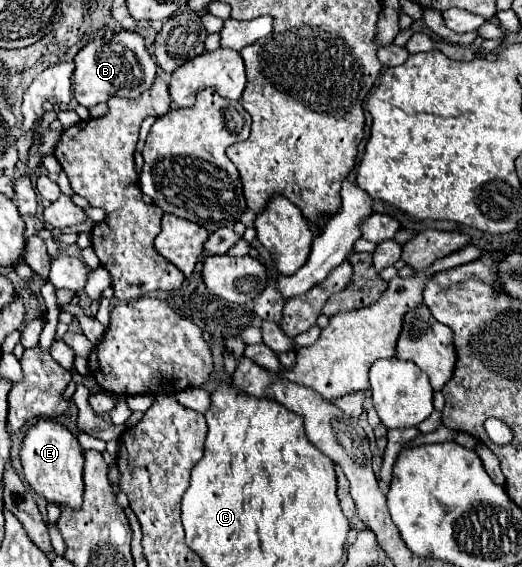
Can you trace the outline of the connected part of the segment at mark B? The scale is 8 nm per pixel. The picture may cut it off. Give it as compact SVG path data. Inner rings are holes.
M125 30L115 34L109 42L93 40L79 50L79 54L75 56L73 96L85 108L107 102L111 96L137 98L153 86L155 76L157 76L157 64L149 56L143 38L137 32Z

